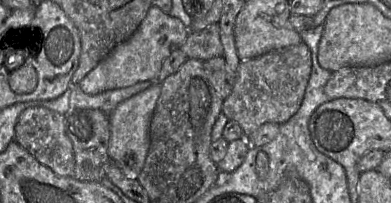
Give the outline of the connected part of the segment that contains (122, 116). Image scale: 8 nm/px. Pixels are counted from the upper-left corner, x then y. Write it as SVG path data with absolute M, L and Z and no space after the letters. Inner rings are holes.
M153 83L146 90L130 97L129 99L121 102L109 114L109 128L110 137L107 148L107 153L111 164L115 166L114 160L125 158L127 155L134 155L135 164L132 172L124 172L127 177L137 179L141 172L150 146L150 122L159 98L161 83Z

